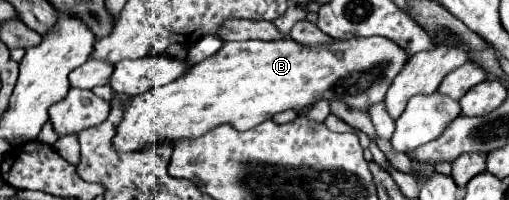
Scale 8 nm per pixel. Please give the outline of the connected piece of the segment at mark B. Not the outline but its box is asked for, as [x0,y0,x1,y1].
[113,37,407,153]

